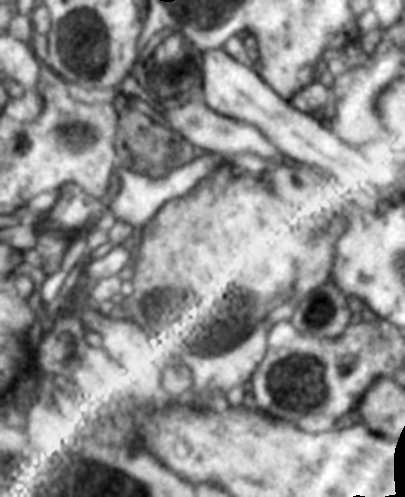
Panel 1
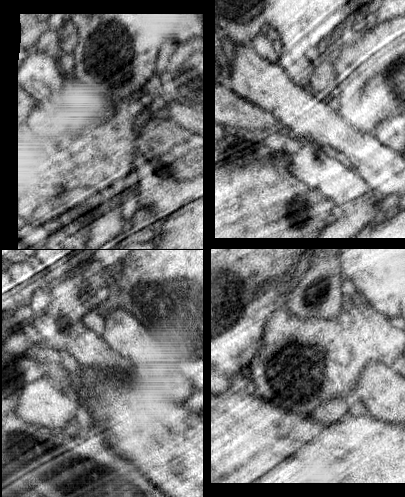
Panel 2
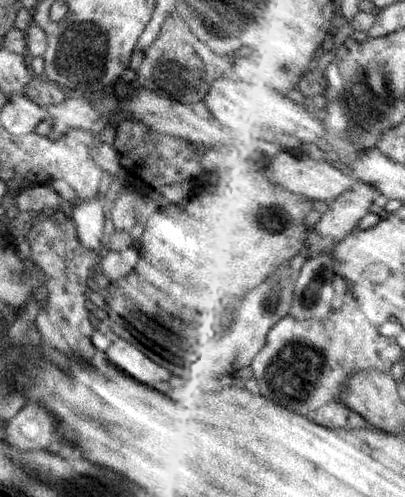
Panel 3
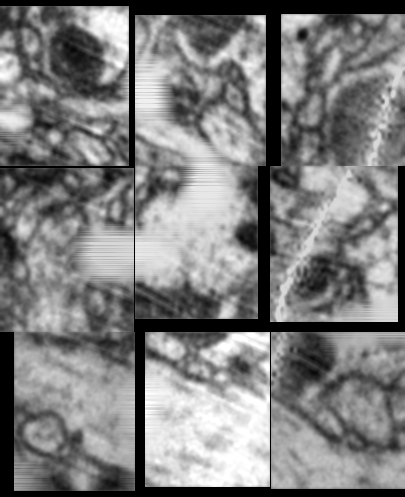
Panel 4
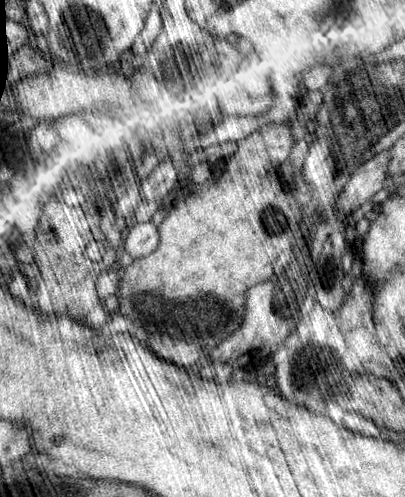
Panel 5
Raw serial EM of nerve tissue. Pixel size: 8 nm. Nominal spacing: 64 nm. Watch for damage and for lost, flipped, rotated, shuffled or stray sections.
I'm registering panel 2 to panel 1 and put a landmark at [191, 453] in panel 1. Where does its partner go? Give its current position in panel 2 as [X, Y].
[188, 470]

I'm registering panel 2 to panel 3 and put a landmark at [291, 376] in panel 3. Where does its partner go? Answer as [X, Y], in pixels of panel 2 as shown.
[292, 369]

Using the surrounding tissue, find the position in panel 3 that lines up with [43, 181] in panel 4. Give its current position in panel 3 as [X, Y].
[34, 183]

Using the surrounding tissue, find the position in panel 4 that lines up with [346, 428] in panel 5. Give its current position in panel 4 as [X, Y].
[319, 424]

